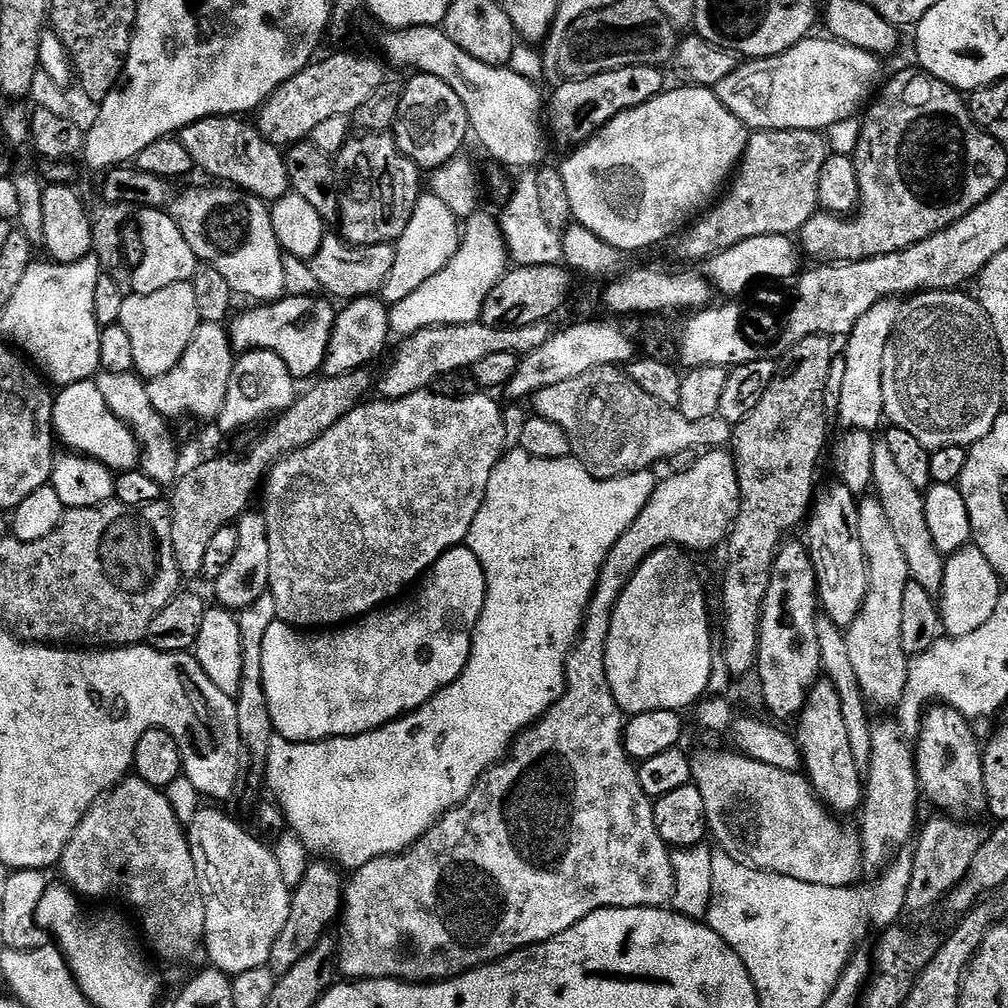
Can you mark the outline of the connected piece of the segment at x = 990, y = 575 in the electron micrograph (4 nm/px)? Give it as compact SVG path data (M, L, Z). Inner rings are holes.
M965 546L951 553L944 561L944 581L938 593L941 629L949 637L974 634L997 612L1001 591L1002 581L980 548Z

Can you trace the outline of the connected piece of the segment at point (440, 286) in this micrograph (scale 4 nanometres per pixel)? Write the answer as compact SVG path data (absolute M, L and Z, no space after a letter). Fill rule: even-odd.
M477 210L463 221L460 248L452 261L441 272L434 274L430 282L422 282L410 298L391 305L388 313L388 327L397 337L407 338L423 328L436 328L440 324L474 324L480 319L480 311L497 282L501 280L510 267L508 248L504 245L504 235L500 229L499 219L495 215L487 216L484 210Z

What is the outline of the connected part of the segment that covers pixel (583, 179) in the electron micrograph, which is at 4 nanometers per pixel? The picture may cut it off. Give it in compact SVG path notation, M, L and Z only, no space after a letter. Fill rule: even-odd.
M676 86L676 89L665 90L661 96L638 106L629 112L618 114L606 127L601 128L595 136L585 140L578 148L571 149L564 161L558 164L560 177L566 186L568 211L575 223L586 226L586 230L598 234L602 242L614 246L621 254L640 252L643 248L652 248L664 239L675 237L693 218L699 217L717 199L718 193L729 183L730 177L735 173L740 160L744 157L744 147L748 144L749 129L744 127L742 121L716 97L711 88L694 88L691 86Z

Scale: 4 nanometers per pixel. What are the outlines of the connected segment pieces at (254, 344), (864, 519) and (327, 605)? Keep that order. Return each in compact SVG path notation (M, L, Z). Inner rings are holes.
M320 294L285 295L279 300L252 306L249 312L244 312L241 316L233 315L228 328L233 353L273 352L282 358L282 362L286 362L290 374L297 382L311 381L324 367L330 334L334 330L338 308L331 303L335 304Z
M872 494L865 495L863 499L858 504L858 538L862 542L862 554L868 567L868 589L858 618L854 618L846 630L845 642L865 701L872 708L895 709L906 690L910 663L900 645L902 594L906 594L906 586L910 583L908 563L906 554L902 554L902 546L898 546L898 538L894 538L894 530L890 530L882 502Z
M436 390L415 392L397 400L375 398L376 400L369 399L367 402L361 402L354 410L350 410L350 414L334 422L334 426L330 426L330 430L326 430L322 438L310 442L310 446L299 448L289 456L284 456L269 470L262 485L262 496L264 492L262 511L266 518L270 544L268 591L274 598L276 618L279 623L291 624L293 628L301 630L328 630L333 626L343 626L359 620L361 616L367 616L369 612L374 612L377 608L395 601L405 589L415 585L422 574L427 573L439 556L446 554L452 548L461 547L467 541L470 526L474 526L474 518L486 494L486 482L490 482L490 474L500 461L506 446L504 445L504 440L506 441L504 412L488 397L491 396L488 394L439 396L432 391Z

